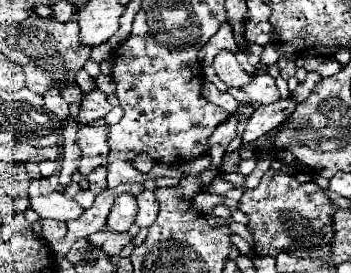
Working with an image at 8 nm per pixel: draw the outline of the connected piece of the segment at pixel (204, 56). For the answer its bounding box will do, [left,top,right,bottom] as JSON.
[200,23,238,65]

